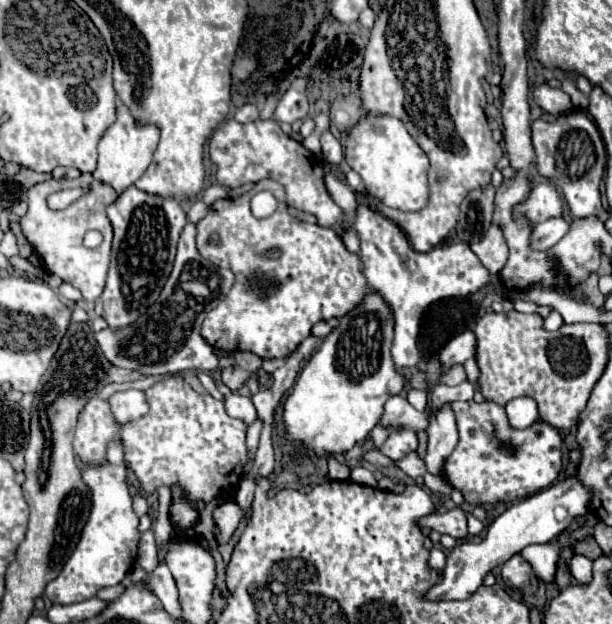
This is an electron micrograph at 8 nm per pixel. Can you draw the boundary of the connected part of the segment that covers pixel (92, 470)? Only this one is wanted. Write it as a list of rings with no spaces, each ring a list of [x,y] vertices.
[[[110,441],[106,449],[106,461],[92,465],[78,459],[82,481],[92,493],[92,509],[82,529],[82,537],[66,561],[62,573],[48,583],[46,597],[58,605],[70,605],[94,597],[100,589],[122,583],[126,573],[132,569],[138,555],[138,517],[132,511],[132,497],[128,491],[128,463],[124,461],[124,445]]]

